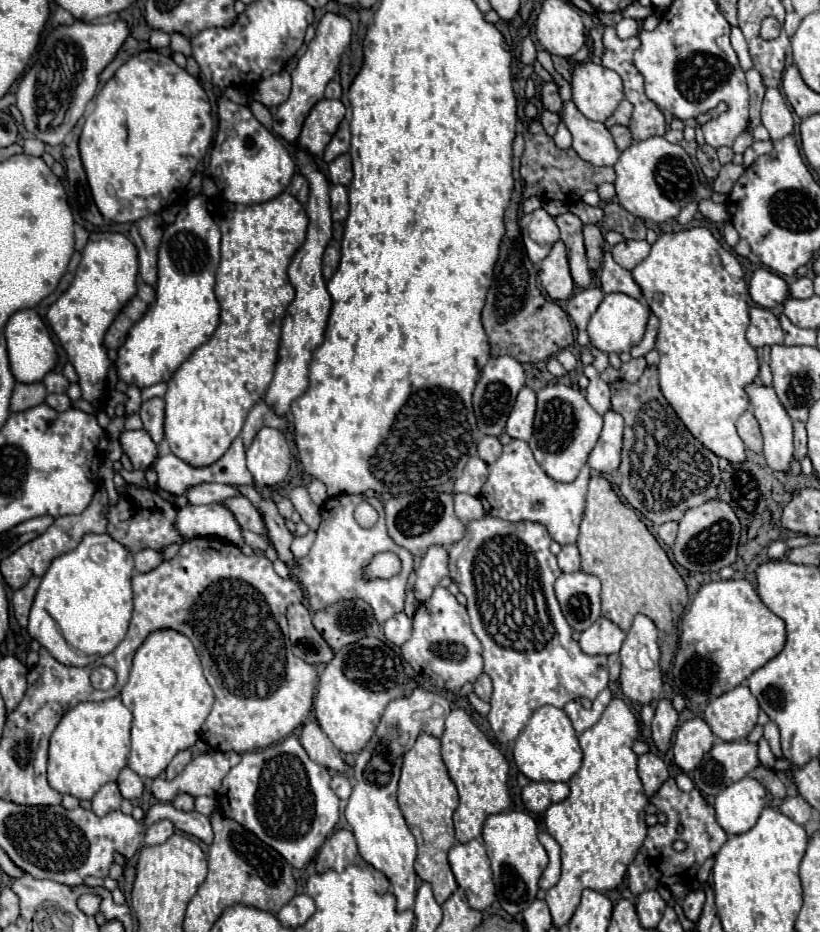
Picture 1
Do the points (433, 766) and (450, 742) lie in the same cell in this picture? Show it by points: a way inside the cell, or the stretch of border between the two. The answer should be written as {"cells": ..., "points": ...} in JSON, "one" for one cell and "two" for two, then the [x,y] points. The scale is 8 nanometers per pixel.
{"cells":"two","points":[[440,739],[443,762],[459,795],[459,807],[455,810],[453,816],[457,842]]}

